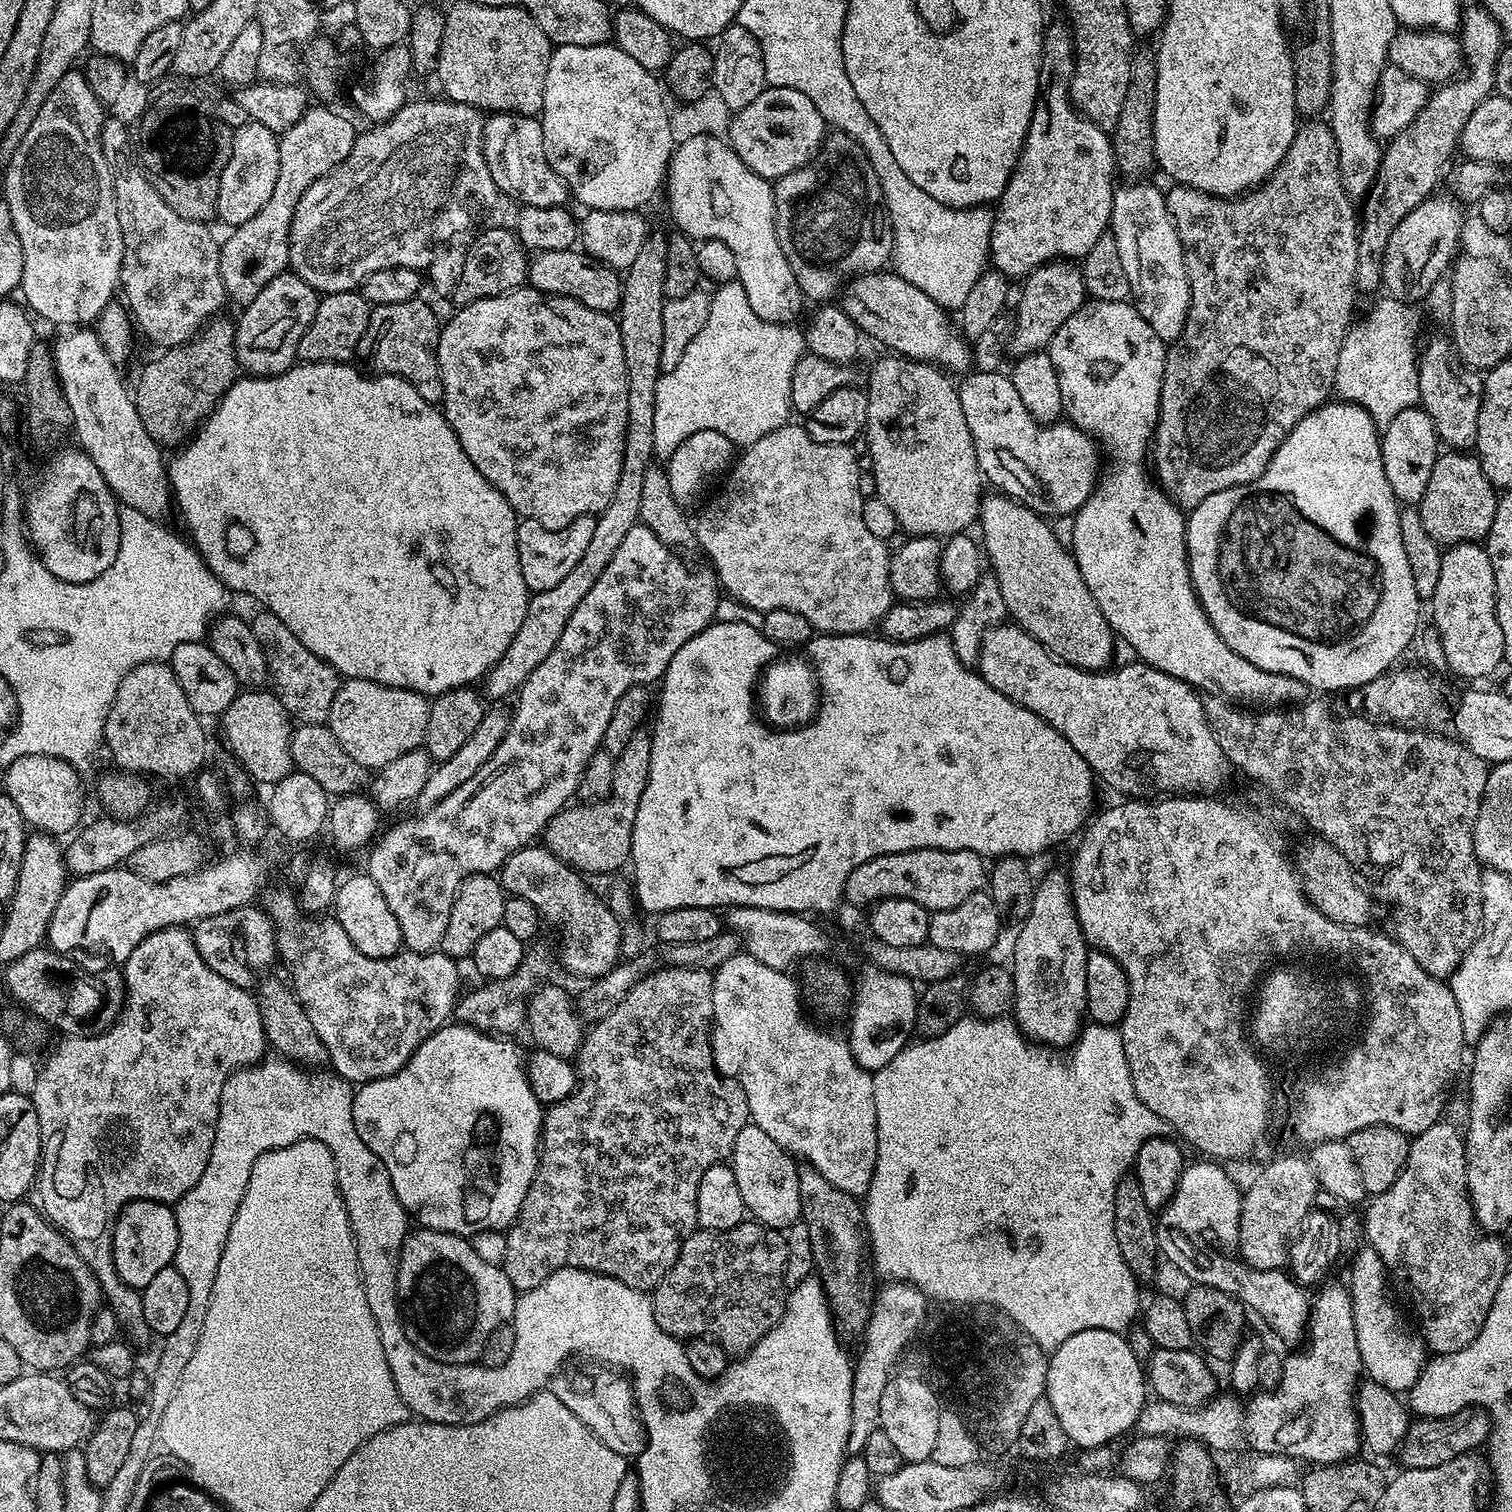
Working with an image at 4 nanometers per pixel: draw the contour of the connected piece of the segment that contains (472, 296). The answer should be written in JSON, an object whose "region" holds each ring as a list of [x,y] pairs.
{"region":[[[488,228],[480,232],[466,248],[462,276],[454,293],[457,305],[469,304],[482,298],[490,298],[498,294],[513,292],[515,288],[525,287],[528,279],[529,253],[524,243],[516,237],[515,231],[508,228]]]}

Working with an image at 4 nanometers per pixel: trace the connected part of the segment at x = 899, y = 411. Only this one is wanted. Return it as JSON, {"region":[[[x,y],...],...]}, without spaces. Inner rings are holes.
{"region":[[[886,354],[888,356],[878,360],[875,362],[874,366],[870,370],[870,374],[868,376],[868,384],[866,383],[866,391],[867,391],[867,422],[865,424],[864,431],[864,439],[866,438],[866,444],[868,446],[868,452],[870,454],[870,471],[872,472],[875,478],[875,490],[876,496],[878,500],[882,500],[883,504],[892,512],[895,520],[898,522],[899,526],[906,532],[907,535],[913,536],[934,536],[937,538],[947,538],[953,536],[955,534],[965,533],[970,527],[968,527],[971,523],[972,525],[979,519],[979,510],[980,510],[980,501],[982,499],[982,495],[984,490],[982,490],[982,486],[984,487],[984,479],[983,473],[980,470],[977,462],[977,452],[974,450],[973,444],[973,436],[970,434],[969,426],[966,423],[966,416],[963,413],[961,398],[959,394],[959,389],[957,385],[953,382],[953,384],[948,380],[950,379],[941,369],[937,368],[935,365],[924,364],[920,361],[910,360],[908,357],[902,357],[898,354]]]}

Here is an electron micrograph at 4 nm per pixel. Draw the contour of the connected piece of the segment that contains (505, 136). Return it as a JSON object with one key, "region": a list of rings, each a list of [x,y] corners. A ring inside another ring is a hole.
{"region":[[[498,112],[489,115],[484,121],[484,157],[490,166],[490,176],[496,183],[496,191],[501,197],[509,196],[520,206],[565,207],[570,193],[566,182],[550,166],[544,149],[544,131],[540,120],[534,116],[518,116],[515,112]]]}

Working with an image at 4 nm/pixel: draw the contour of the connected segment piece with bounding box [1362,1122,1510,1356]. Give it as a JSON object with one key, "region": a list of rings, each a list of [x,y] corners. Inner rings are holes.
{"region":[[[1438,1122],[1415,1136],[1409,1143],[1404,1169],[1394,1178],[1394,1186],[1371,1197],[1368,1209],[1362,1212],[1362,1232],[1365,1237],[1368,1235],[1367,1243],[1384,1263],[1395,1291],[1397,1288],[1412,1307],[1411,1319],[1418,1325],[1425,1349],[1437,1356],[1454,1354],[1478,1338],[1478,1330],[1482,1330],[1486,1314],[1490,1314],[1494,1294],[1498,1294],[1498,1286],[1510,1267],[1508,1248],[1500,1241],[1501,1237],[1485,1234],[1472,1213],[1461,1129],[1444,1123]]]}

